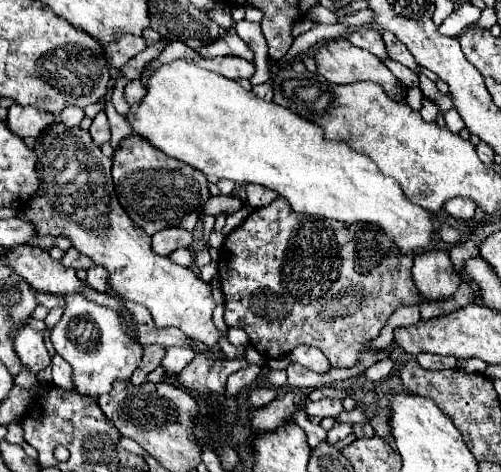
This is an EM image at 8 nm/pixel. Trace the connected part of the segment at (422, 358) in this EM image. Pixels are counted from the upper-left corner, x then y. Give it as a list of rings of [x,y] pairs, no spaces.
[[[418,354],[418,364],[426,370],[444,370],[444,368],[456,368],[454,356],[436,356],[436,354]]]

